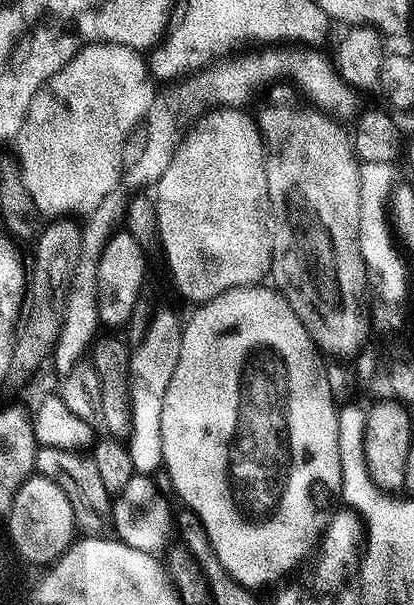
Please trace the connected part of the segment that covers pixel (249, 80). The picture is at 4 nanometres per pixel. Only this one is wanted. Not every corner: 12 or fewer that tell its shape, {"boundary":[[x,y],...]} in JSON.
{"boundary":[[264,46],[217,59],[153,95],[129,193],[166,174],[205,112],[243,109],[289,80],[307,103],[351,121],[361,111],[329,57]]}

